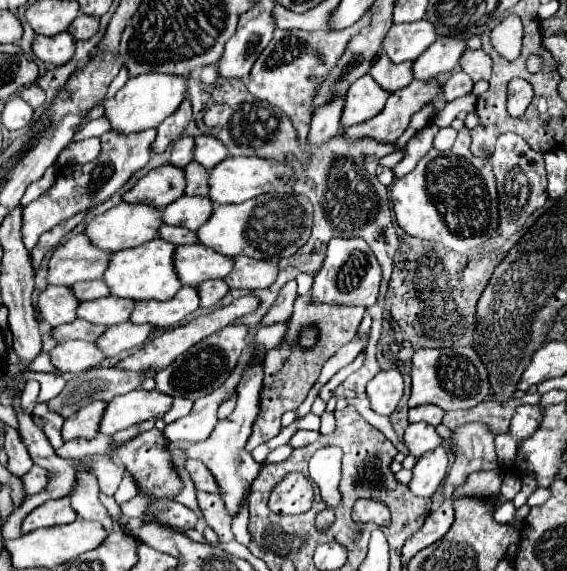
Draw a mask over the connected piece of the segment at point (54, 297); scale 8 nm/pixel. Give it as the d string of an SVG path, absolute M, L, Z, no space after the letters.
M47 286L37 298L37 306L41 320L55 328L75 320L79 300L65 286Z

